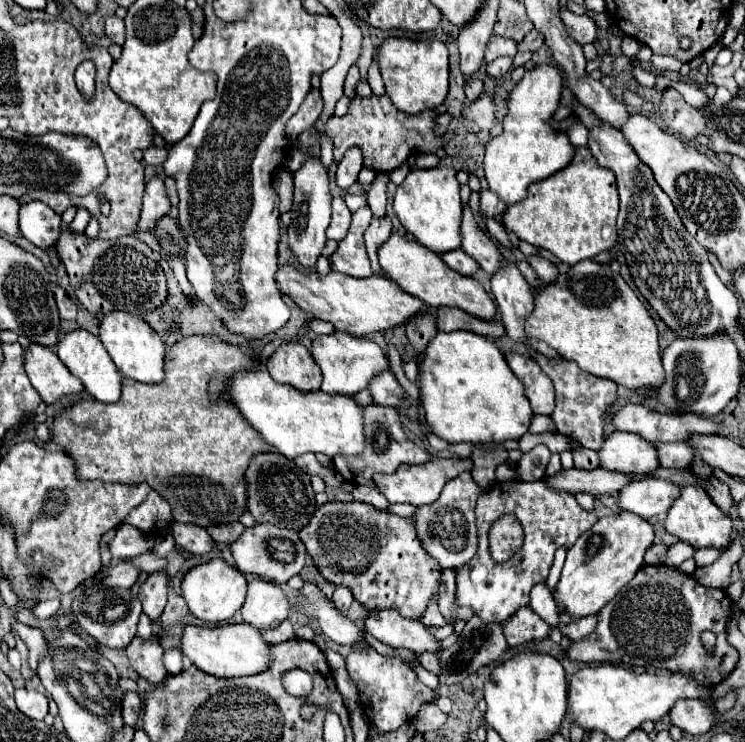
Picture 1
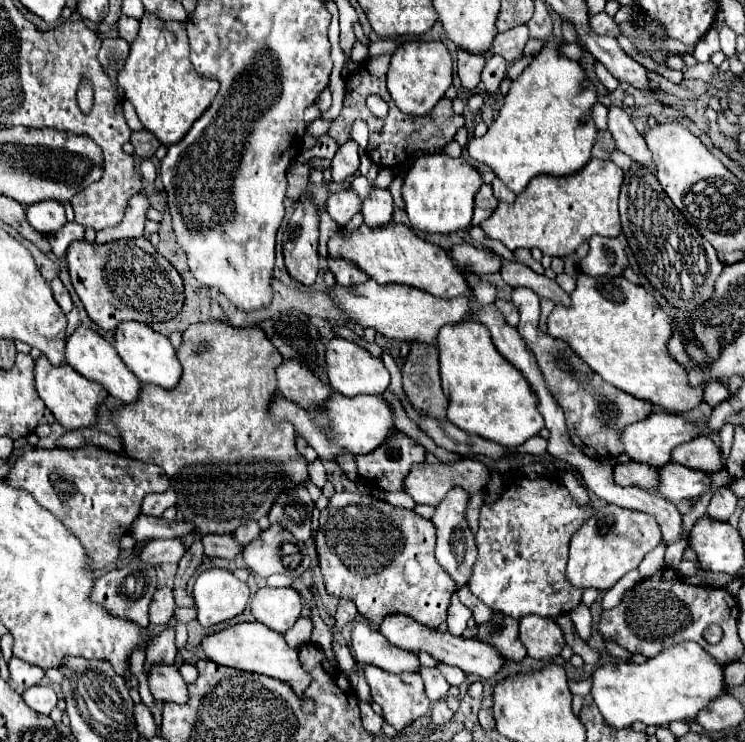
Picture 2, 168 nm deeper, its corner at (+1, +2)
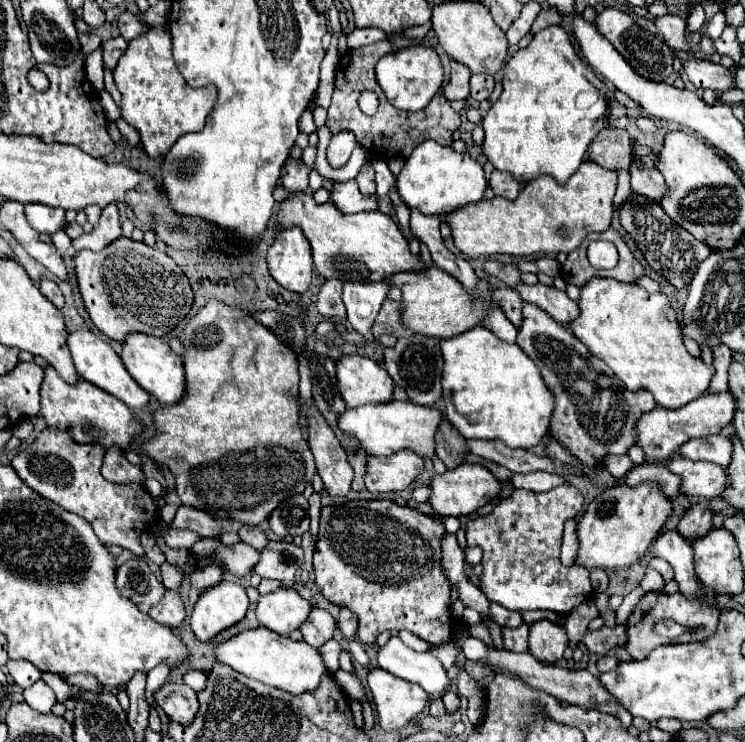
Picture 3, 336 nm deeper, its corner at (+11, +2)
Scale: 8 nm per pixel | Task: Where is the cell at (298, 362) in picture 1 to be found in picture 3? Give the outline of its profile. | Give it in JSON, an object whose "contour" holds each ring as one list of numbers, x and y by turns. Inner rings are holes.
{"contour":[[310,406,308,418,308,442,316,460,318,474,324,482,324,490,330,496,346,496,354,478,354,470,346,460,346,452,314,406]]}

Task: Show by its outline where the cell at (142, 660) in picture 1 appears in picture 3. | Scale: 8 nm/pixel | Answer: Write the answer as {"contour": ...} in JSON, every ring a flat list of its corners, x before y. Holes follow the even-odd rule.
{"contour":[[188,688,188,696,186,692,168,690,166,696,156,698,156,704,164,710,164,714,170,720,180,724,190,724,198,712,198,694,192,688]]}

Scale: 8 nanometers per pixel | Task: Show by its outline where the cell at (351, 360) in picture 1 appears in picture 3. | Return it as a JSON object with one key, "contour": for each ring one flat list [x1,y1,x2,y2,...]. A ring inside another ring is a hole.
{"contour":[[344,356,336,362,338,388,346,406,386,404,392,400,394,382,384,368,364,356]]}

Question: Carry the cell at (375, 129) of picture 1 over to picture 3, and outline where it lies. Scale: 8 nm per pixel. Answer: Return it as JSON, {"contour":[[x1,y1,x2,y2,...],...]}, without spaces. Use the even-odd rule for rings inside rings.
{"contour":[[382,40,382,42,370,44,370,46,352,48,340,58,340,64,338,64,338,70,336,70,336,90,334,90,334,96,332,96,332,104,328,108,326,126,330,128,332,134,336,134,340,130,352,130,356,134,356,140,360,142,360,146,374,160,390,160,390,158,404,158,406,160,412,154,412,150,428,138,436,140,442,146,450,146,452,134,460,126,460,114,452,110,450,102,444,100,444,96,440,92,432,98,428,108,424,108,420,112,404,112,404,110,398,110,392,104,388,104,382,88,376,82,374,66,382,56,386,56,390,52,392,52,390,42],[364,90,374,90,378,94,380,106,378,106,378,112,374,116,366,116,358,108,358,96]]}

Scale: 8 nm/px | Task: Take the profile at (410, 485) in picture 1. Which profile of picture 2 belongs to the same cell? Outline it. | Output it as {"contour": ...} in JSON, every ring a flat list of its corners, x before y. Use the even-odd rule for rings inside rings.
{"contour":[[460,458,456,462,422,462,422,464,414,464,414,468,410,470,410,476,406,476,404,480,404,492,416,502,416,504,430,504,436,506,452,486,462,486,466,492,476,492,482,490,488,482,490,470,472,458]]}

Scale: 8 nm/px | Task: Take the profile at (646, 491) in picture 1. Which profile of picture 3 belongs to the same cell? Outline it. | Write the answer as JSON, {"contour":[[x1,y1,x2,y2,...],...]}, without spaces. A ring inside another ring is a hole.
{"contour":[[676,458,666,462,666,466,682,478,682,494,718,498,728,486,726,468,712,462,694,462,686,458]]}

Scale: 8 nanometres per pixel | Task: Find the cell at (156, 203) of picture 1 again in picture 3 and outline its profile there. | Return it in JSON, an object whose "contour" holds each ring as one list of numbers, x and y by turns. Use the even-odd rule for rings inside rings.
{"contour":[[110,204,102,210,100,222,96,224,94,232,74,238,72,246,78,252,86,250,86,248,98,252,98,250,106,248,110,242,114,242,118,236,122,236,122,226,120,226,120,220,118,220,118,208,116,208,116,204]]}

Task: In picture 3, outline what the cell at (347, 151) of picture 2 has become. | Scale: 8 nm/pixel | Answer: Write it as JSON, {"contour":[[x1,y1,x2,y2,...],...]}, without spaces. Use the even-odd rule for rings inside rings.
{"contour":[[350,130,332,134,332,140,328,144,328,162,334,168,344,166,348,162,348,158,350,158,350,154,352,154,354,148,356,148,356,138,352,136]]}

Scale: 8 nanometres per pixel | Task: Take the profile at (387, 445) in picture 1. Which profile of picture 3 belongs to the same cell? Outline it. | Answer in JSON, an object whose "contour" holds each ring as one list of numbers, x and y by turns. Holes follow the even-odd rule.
{"contour":[[400,450,392,456,374,456,366,466,366,488,370,492,406,490,424,472,424,460,410,450]]}

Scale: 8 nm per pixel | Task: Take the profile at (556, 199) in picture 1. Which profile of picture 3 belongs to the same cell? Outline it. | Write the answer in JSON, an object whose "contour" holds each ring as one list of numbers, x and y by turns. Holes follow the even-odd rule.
{"contour":[[584,160,564,184,558,184,552,176,538,176,524,186,516,200,494,196,476,204,464,204,464,208,456,208,452,214,448,212,444,222,450,226,454,246,470,258,490,254,570,254,582,244,586,234,606,232,610,228,616,186,616,170,606,170,592,160]]}

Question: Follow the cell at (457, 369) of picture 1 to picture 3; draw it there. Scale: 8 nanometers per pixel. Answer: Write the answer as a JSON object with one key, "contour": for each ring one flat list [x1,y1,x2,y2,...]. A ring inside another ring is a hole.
{"contour":[[476,326,456,338,446,338,440,342,444,356,444,376,442,382,452,390,452,412,446,412,450,424,464,438,484,438,484,440,502,440,512,448,532,448,548,432,554,412,554,396,548,384,544,384,540,370,530,360,518,344,508,344,492,334,484,326]]}

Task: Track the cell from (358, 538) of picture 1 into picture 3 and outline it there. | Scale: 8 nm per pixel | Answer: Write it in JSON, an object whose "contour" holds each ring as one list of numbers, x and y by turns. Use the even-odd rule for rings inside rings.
{"contour":[[354,500,342,506,328,506,320,514,320,532,314,550,316,586,332,604,358,614,358,638,366,644,374,644,376,636,384,630,410,630,432,646,446,644,464,622,452,614,448,576,440,568,440,540,444,534,444,524,434,516,422,514,416,508,402,508,392,500]]}

